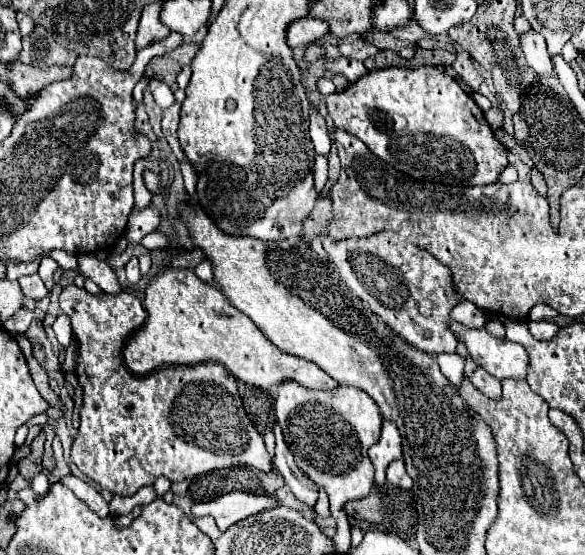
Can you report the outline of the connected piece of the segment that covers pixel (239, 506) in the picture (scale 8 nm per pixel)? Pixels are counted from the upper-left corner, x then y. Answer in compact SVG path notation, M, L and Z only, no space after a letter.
M229 492L217 500L193 504L191 514L193 516L213 516L219 530L227 530L229 526L237 524L239 520L245 520L249 516L255 516L263 510L273 510L277 500L269 494L251 494L251 492Z

